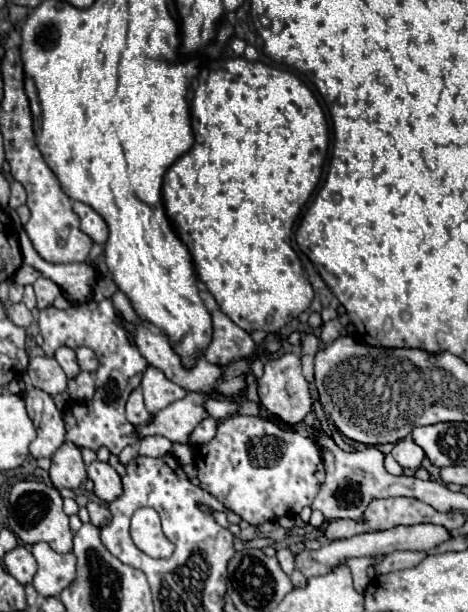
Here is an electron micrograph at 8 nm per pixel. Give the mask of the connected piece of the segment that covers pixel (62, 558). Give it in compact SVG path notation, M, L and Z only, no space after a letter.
M37 542L31 546L31 552L37 560L37 574L33 578L33 586L41 596L59 596L75 576L75 556L73 552L59 554L51 550L49 544Z

